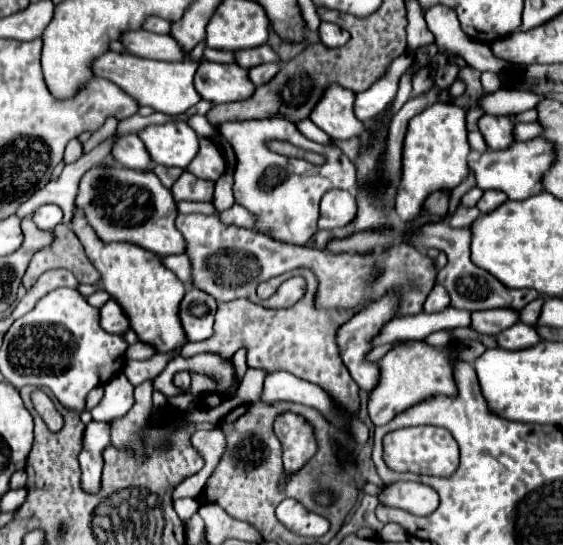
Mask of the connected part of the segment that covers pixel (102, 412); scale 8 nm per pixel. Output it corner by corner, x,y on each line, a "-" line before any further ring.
124,372
116,374
106,386
106,394
102,398
102,402
94,407
90,413
95,421
109,422
114,418
120,418
122,414
126,414
130,410
130,406
134,404
134,386
130,384
130,380
124,376

